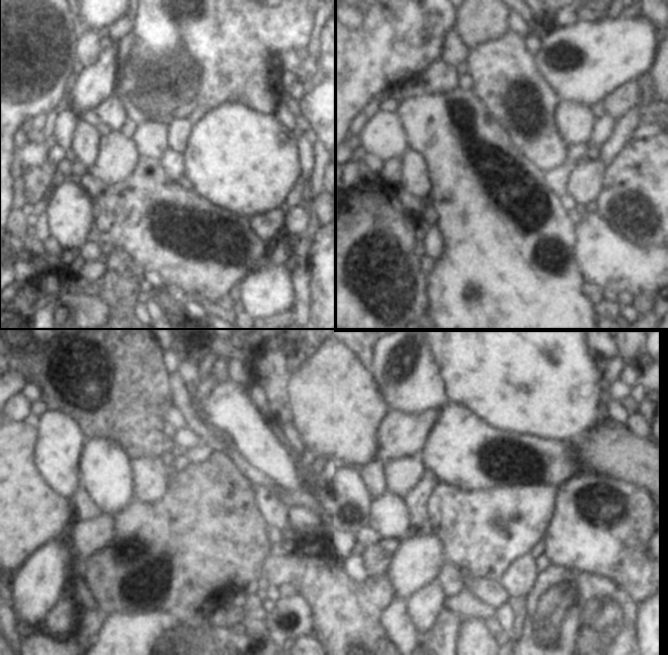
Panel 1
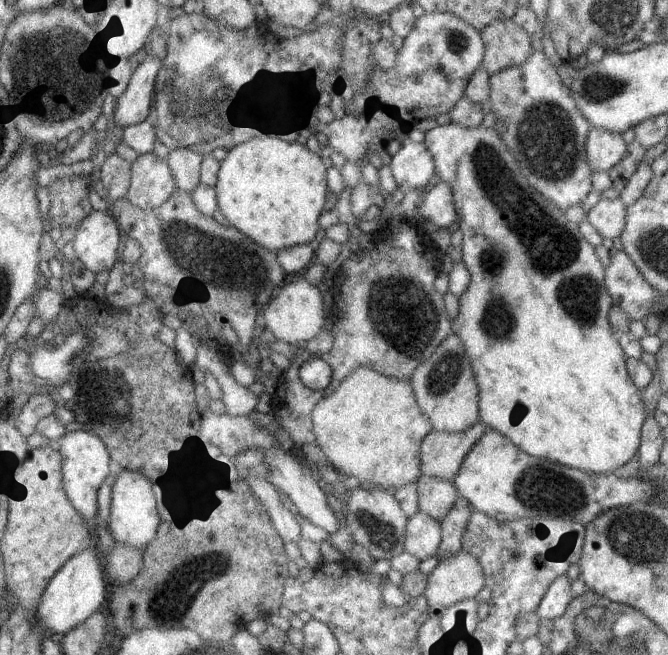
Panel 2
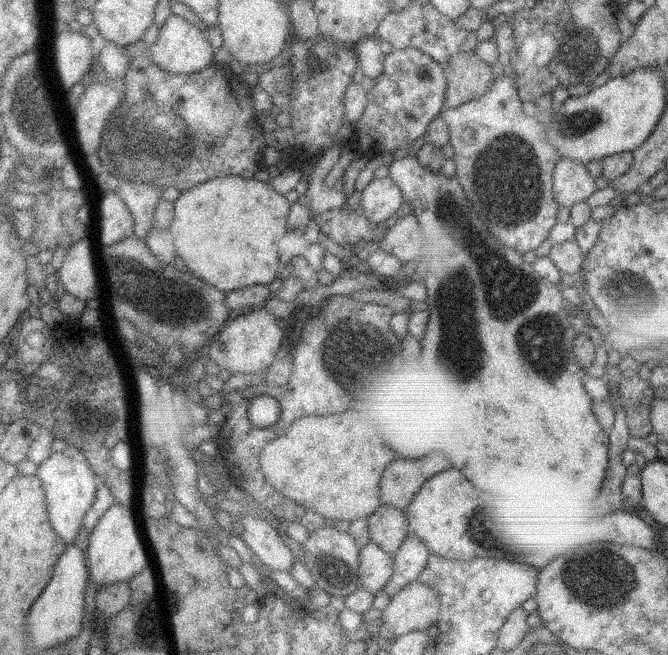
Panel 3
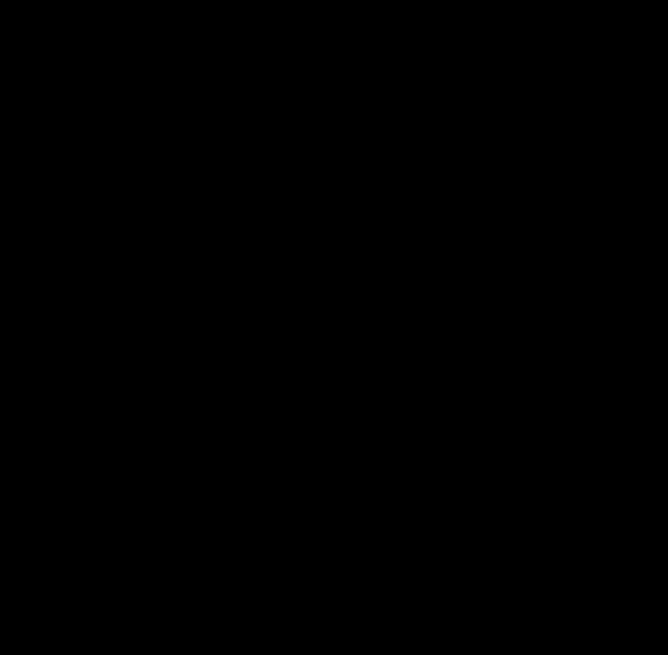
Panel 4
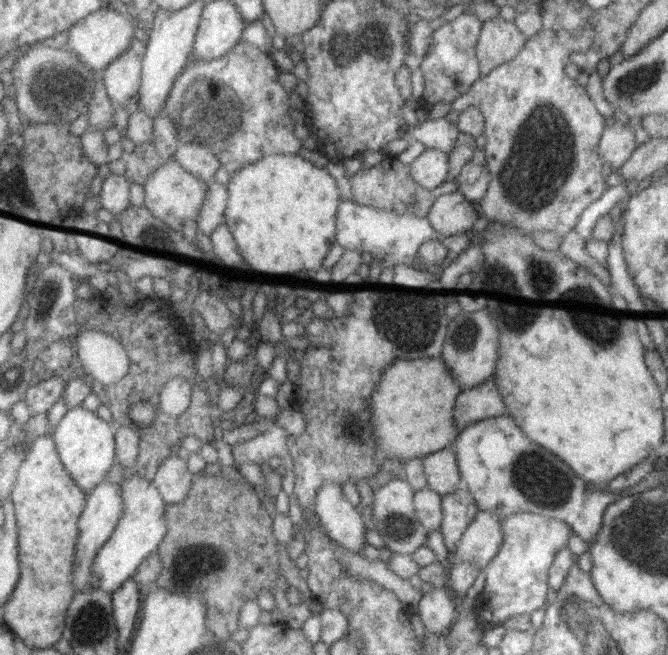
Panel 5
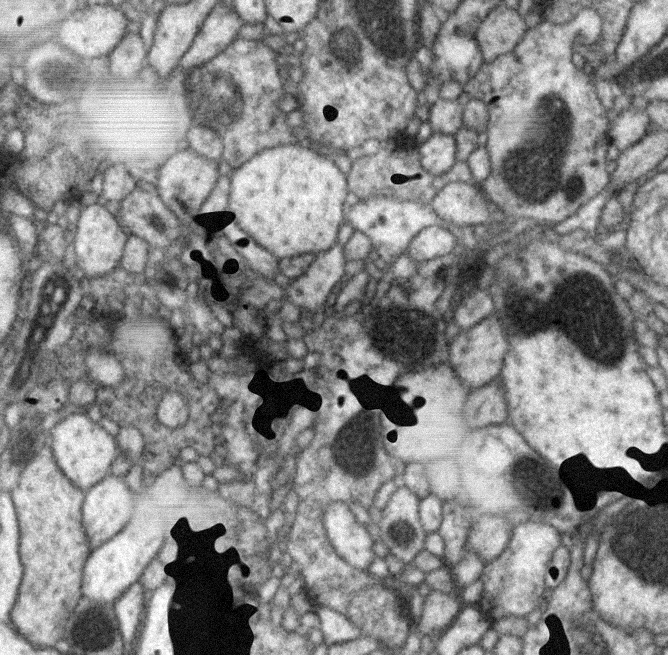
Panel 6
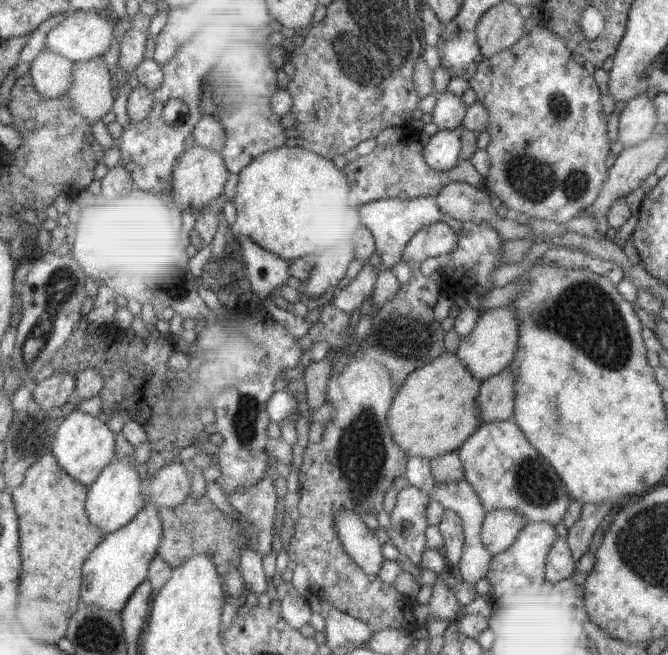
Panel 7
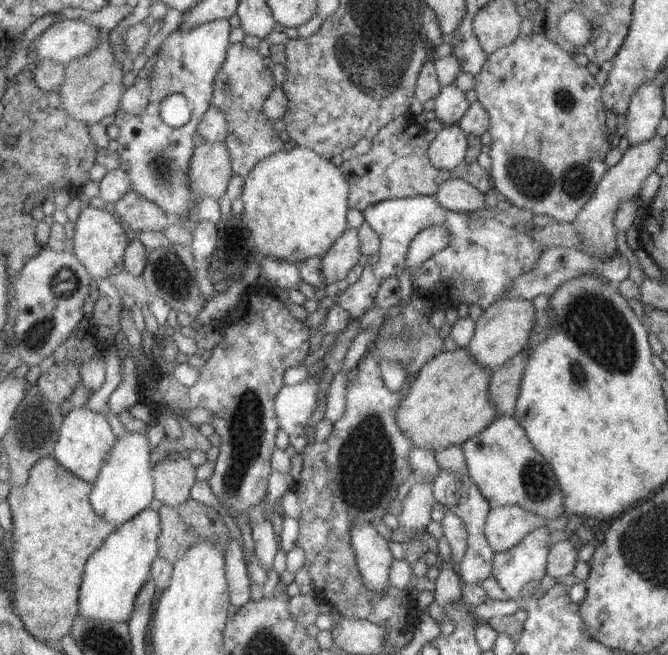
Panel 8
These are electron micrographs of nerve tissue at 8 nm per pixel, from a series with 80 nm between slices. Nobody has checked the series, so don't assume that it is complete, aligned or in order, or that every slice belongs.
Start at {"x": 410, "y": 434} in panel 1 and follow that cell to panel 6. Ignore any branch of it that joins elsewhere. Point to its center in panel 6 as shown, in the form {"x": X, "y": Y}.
{"x": 487, "y": 405}

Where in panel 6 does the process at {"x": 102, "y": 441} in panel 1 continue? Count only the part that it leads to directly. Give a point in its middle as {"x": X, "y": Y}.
{"x": 110, "y": 570}

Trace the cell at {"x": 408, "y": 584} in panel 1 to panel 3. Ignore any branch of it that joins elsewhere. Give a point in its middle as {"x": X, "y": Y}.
{"x": 416, "y": 608}

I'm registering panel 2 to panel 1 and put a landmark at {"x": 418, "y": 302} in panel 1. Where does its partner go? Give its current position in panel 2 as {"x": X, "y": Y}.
{"x": 442, "y": 334}

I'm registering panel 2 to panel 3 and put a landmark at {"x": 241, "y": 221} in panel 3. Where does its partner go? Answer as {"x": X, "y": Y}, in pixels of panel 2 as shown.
{"x": 285, "y": 185}

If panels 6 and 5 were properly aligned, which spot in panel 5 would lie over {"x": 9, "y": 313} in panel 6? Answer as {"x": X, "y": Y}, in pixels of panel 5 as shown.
{"x": 11, "y": 305}

